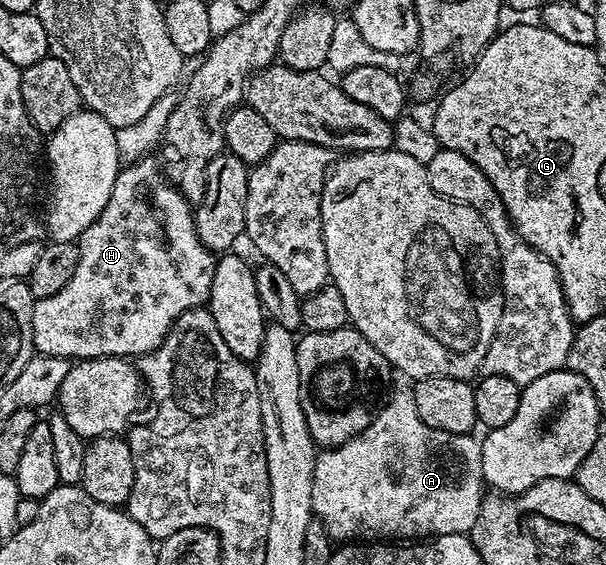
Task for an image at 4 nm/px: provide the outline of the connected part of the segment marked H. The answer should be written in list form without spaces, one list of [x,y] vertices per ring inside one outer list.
[[[146,155],[134,164],[127,164],[125,167],[119,168],[118,178],[112,187],[112,195],[108,199],[104,211],[100,211],[100,215],[92,223],[92,227],[84,230],[82,236],[76,242],[80,251],[80,263],[76,263],[76,272],[73,273],[72,279],[68,279],[68,284],[60,291],[56,291],[56,295],[48,295],[35,300],[34,310],[32,311],[32,339],[34,340],[35,350],[41,356],[68,357],[71,359],[88,357],[137,359],[142,354],[150,353],[156,347],[160,347],[160,343],[166,338],[170,328],[173,327],[175,319],[184,315],[184,311],[201,309],[209,302],[216,260],[215,254],[208,247],[204,247],[204,243],[200,243],[200,239],[196,235],[194,209],[191,202],[187,201],[182,192],[171,184],[164,169],[161,169],[152,158],[153,156]]]

